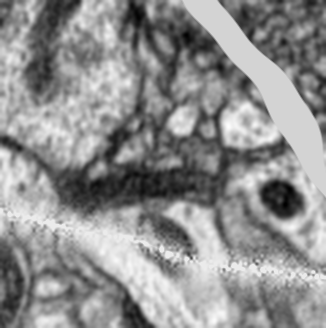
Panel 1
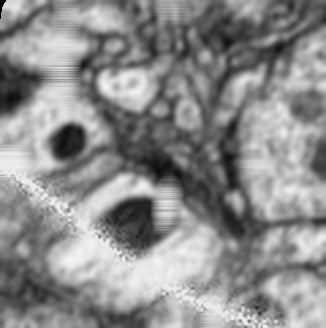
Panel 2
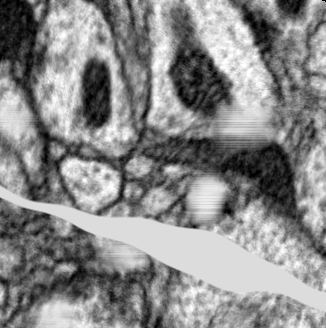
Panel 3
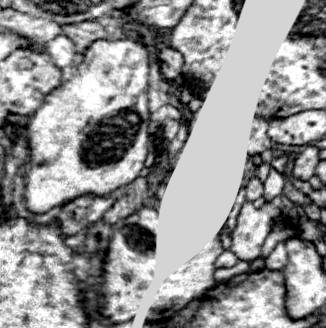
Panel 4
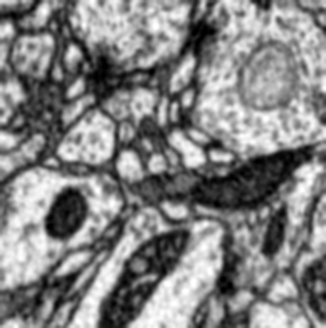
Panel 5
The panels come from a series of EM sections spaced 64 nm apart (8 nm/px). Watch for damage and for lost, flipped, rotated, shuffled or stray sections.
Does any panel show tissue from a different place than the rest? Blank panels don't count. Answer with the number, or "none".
none

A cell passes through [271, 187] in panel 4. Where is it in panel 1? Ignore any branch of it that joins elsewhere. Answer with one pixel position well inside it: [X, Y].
[180, 122]

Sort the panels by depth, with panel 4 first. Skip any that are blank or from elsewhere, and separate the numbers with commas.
4, 2, 1, 3, 5

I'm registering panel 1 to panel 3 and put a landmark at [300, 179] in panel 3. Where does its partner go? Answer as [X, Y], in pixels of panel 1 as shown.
[49, 199]

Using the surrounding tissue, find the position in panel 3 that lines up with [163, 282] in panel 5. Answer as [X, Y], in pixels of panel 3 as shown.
[217, 65]

